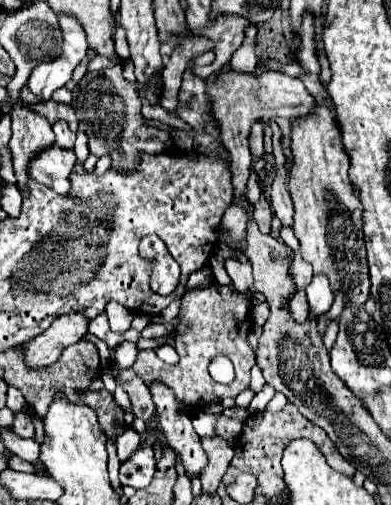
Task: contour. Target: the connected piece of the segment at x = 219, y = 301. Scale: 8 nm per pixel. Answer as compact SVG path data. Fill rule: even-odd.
M216 280L210 282L208 288L194 288L188 290L182 298L180 306L180 320L176 326L174 336L174 348L180 356L178 364L164 364L158 360L154 350L140 350L138 358L132 366L132 370L144 380L144 384L150 388L154 382L162 382L168 386L178 406L194 416L198 408L220 404L224 398L236 398L242 390L250 386L250 368L254 362L254 348L248 342L248 334L252 328L252 300L244 296L240 290L234 288L234 284L222 286ZM224 354L232 360L236 368L236 378L232 384L218 384L212 380L208 366L214 356Z

